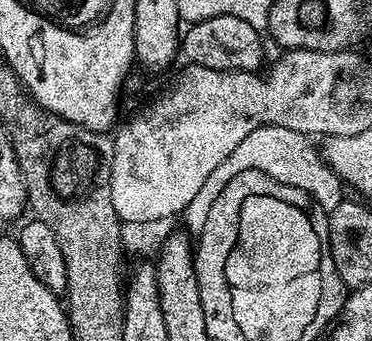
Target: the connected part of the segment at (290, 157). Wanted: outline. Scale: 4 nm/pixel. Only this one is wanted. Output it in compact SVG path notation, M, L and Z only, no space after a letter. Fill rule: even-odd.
M261 126L256 132L250 132L232 150L231 155L204 180L203 187L196 192L188 208L183 211L182 221L184 220L187 226L185 229L192 234L202 231L205 221L208 220L209 209L215 204L229 180L238 176L240 172L252 170L262 171L272 176L278 183L300 188L313 197L322 211L330 213L345 199L344 183L332 172L330 166L323 160L317 145L314 146L312 142L313 139L309 135L279 126Z

